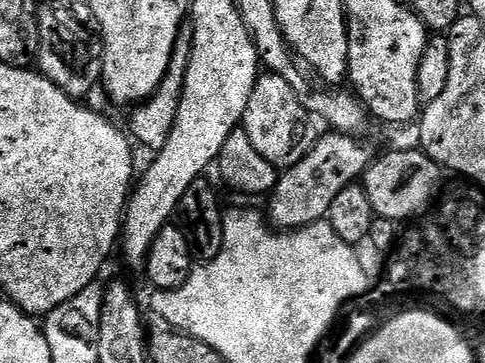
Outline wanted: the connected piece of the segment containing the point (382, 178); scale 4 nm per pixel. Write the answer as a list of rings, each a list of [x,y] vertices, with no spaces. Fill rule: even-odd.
[[[414,148],[395,149],[384,157],[376,156],[368,165],[367,172],[363,174],[361,184],[365,195],[369,195],[369,203],[376,217],[383,217],[396,223],[407,220],[410,222],[418,218],[436,200],[435,192],[439,189],[440,166],[436,165],[422,148]]]

